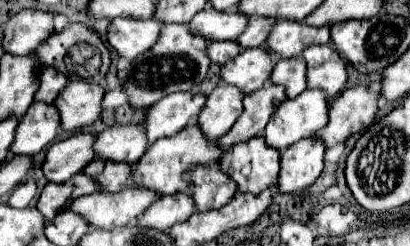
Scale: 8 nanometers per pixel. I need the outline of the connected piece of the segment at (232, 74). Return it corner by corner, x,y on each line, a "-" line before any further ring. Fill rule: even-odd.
264,46
248,48
242,54
238,54
232,62
222,66
220,78
226,84
236,86
240,92
250,94
260,90
270,80
272,68
274,62

